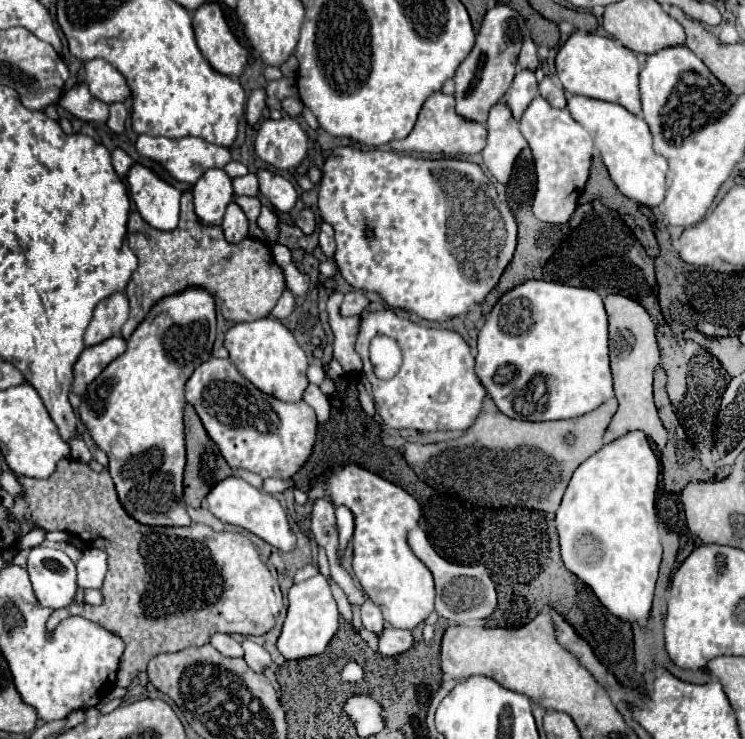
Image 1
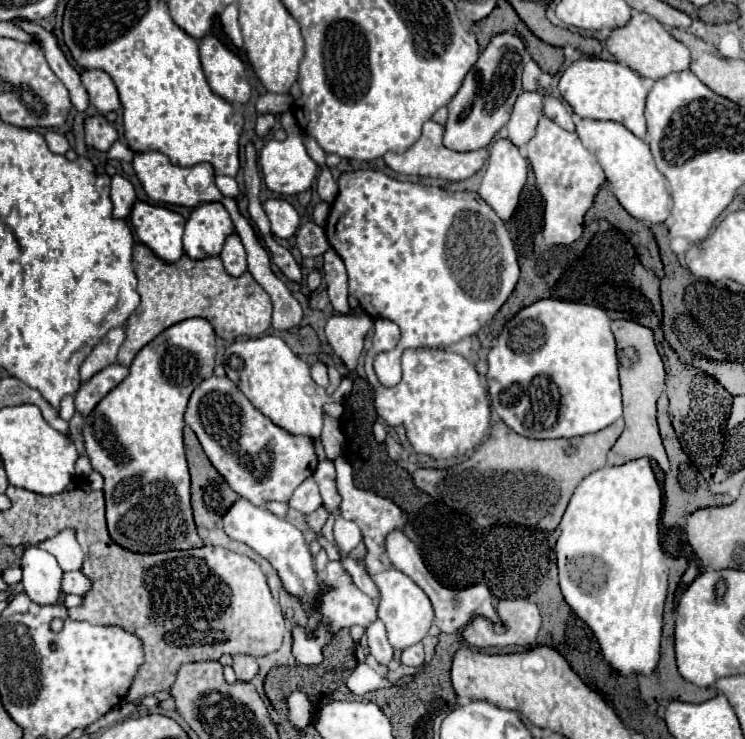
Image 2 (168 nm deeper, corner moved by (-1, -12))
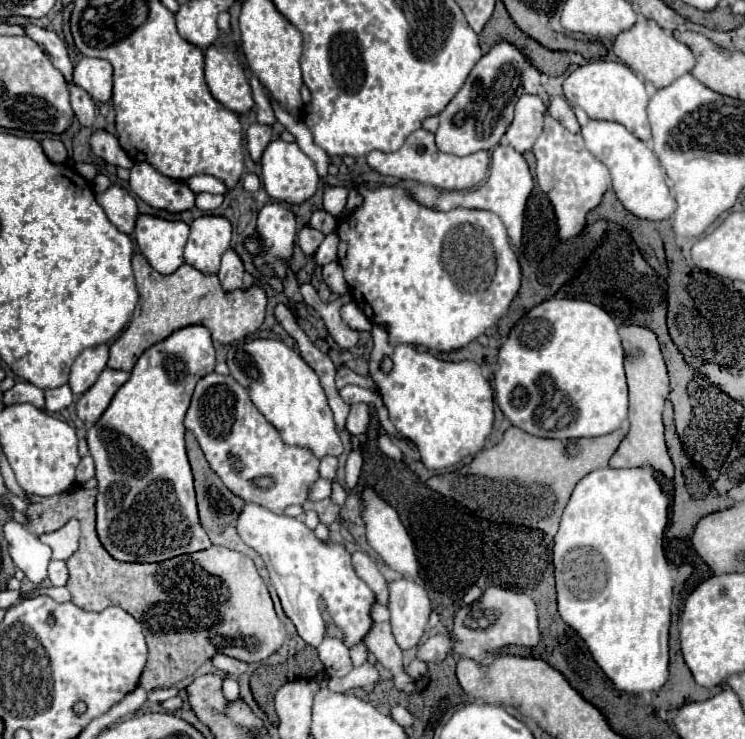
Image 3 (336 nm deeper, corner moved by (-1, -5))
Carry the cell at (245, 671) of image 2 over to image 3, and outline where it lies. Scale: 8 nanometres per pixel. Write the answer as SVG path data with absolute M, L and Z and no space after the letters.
M218 653L216 657L212 657L212 665L214 665L216 669L220 669L222 673L230 675L230 677L242 675L242 673L246 673L246 669L248 669L248 663L238 661L238 659L232 659L232 657L222 655L222 653Z

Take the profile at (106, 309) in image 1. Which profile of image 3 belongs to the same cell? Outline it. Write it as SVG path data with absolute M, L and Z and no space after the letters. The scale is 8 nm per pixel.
M108 345L84 349L76 357L76 361L70 369L70 381L68 381L68 385L76 397L82 395L84 391L88 391L96 383L98 375L106 367L106 361L108 361Z

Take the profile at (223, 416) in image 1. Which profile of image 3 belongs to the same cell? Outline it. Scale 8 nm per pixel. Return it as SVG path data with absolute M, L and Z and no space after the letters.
M210 373L198 381L184 419L194 433L212 471L246 503L256 503L282 515L290 505L308 501L310 485L318 481L318 457L304 447L290 447L252 403L248 389L230 375Z

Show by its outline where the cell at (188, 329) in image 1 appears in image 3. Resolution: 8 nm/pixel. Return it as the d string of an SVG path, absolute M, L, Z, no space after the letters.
M190 325L174 331L136 361L130 379L118 389L110 407L88 431L88 447L96 463L98 481L96 531L100 543L116 561L160 563L212 547L206 529L198 521L192 471L186 457L184 415L196 383L214 371L214 363L214 345L206 327Z

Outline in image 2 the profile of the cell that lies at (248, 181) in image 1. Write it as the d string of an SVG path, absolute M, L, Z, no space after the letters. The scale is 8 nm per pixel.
M136 152L134 160L132 160L134 172L140 178L144 190L148 192L148 196L156 202L166 202L166 204L180 204L180 206L198 206L202 202L214 202L214 200L222 200L222 192L216 188L216 184L208 186L204 192L194 192L186 186L186 176L190 172L190 168L176 168L176 164L172 164L168 160L168 156L164 156L162 152Z

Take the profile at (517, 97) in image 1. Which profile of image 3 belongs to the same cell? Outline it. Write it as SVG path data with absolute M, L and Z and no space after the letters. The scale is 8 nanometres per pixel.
M524 93L516 103L516 115L512 125L506 131L506 143L512 145L518 153L530 151L536 143L536 137L542 133L544 127L544 113L546 105L538 95Z

